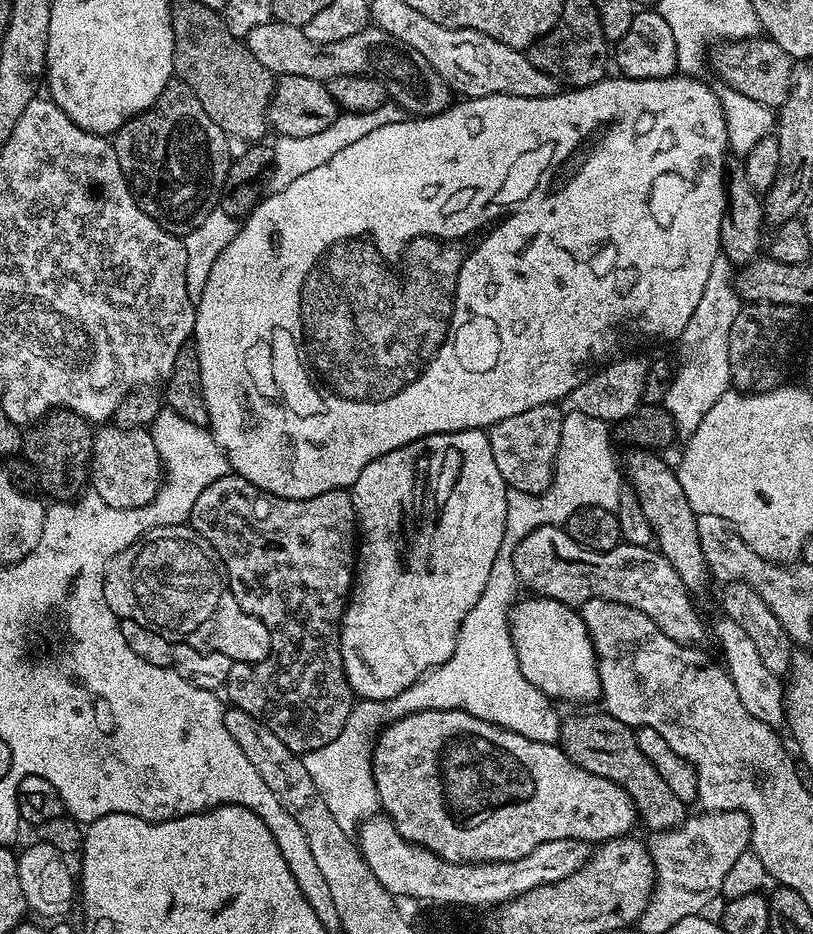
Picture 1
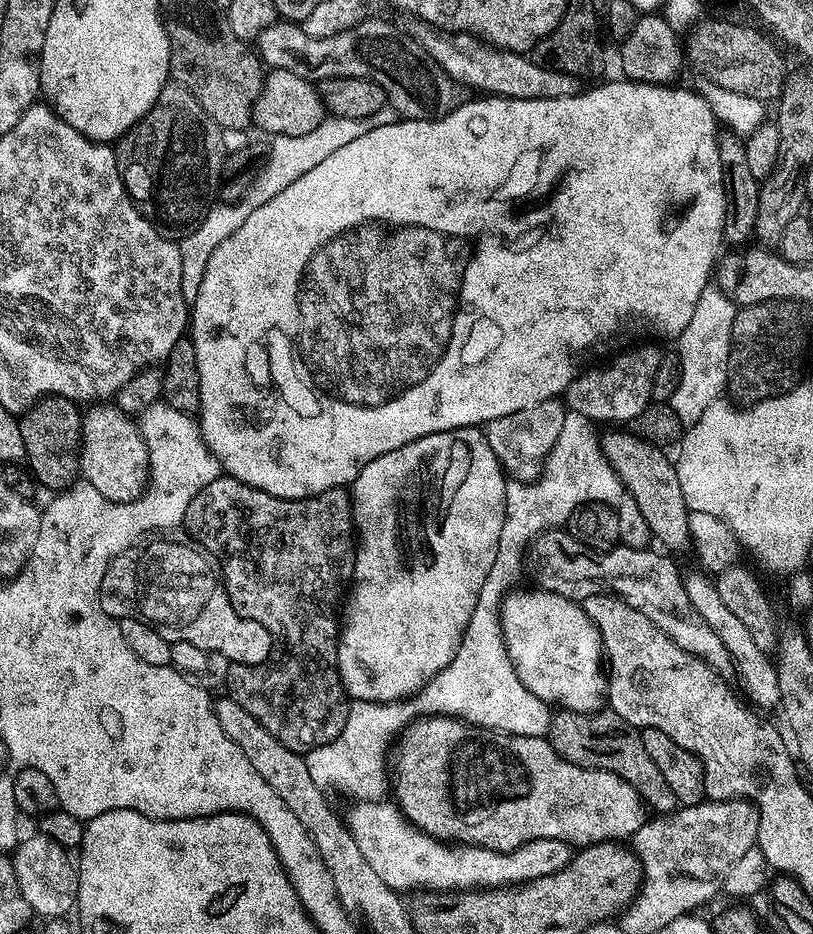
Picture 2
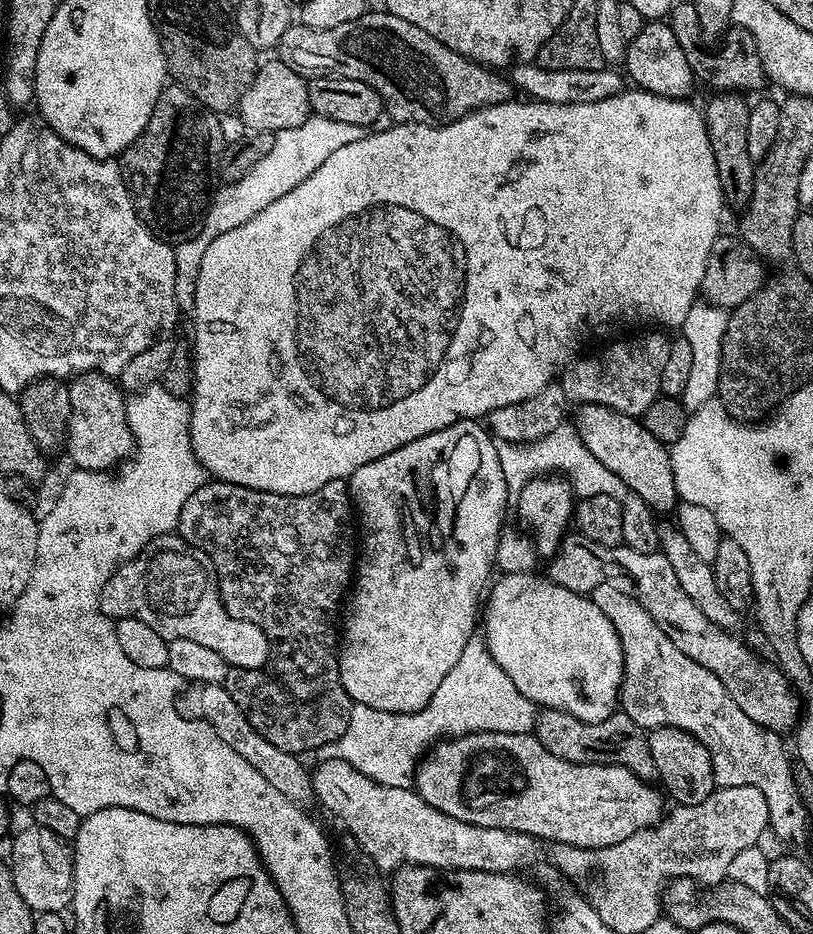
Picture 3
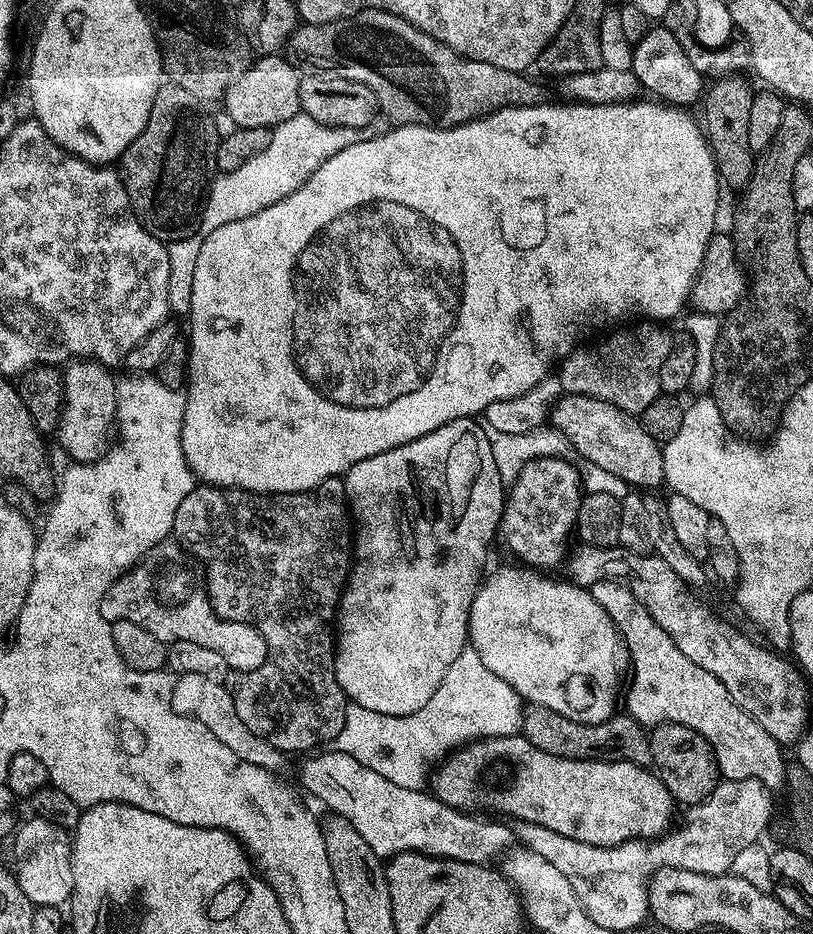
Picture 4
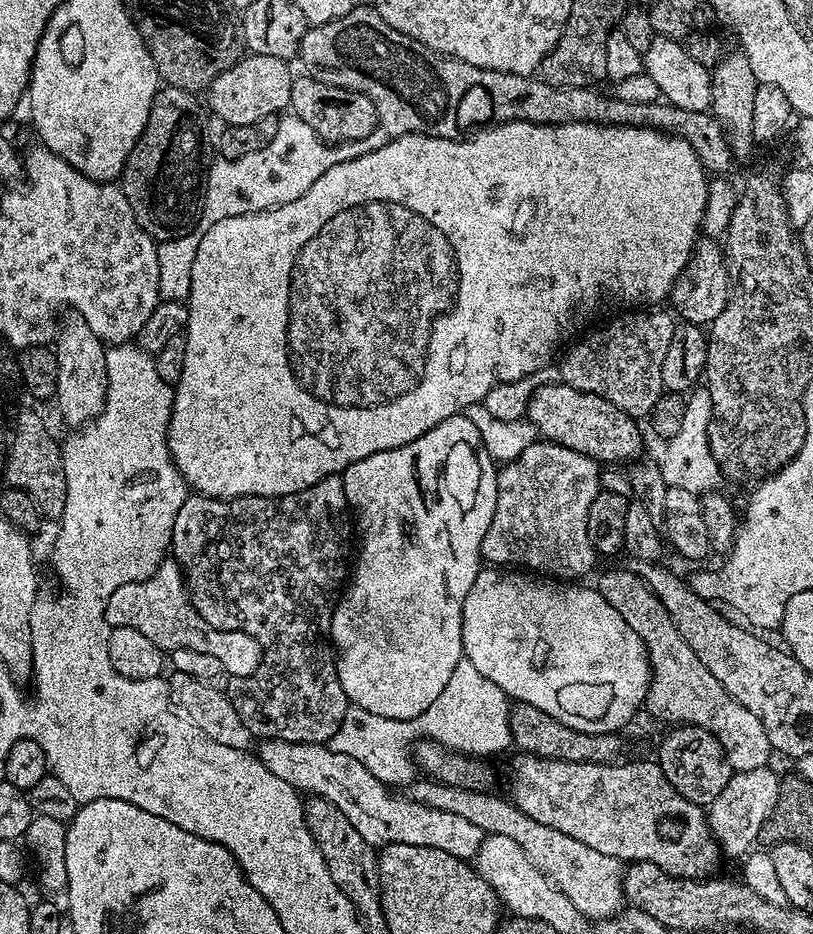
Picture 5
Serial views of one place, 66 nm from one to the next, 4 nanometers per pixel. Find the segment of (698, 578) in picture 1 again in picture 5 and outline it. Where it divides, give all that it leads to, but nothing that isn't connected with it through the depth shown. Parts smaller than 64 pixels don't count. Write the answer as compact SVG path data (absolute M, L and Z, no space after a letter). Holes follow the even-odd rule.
M563 382L537 387L528 397L526 419L545 441L586 454L604 466L620 466L623 460L632 462L640 456L640 428L633 417L618 410L614 402L606 402L598 394L585 394Z

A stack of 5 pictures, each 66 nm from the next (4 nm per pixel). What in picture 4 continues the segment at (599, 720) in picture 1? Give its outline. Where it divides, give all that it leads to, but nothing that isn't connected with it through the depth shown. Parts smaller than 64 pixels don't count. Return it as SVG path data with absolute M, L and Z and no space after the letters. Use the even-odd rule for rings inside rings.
M528 704L524 710L522 734L530 743L538 746L538 750L546 750L546 754L554 754L558 758L617 760L645 766L652 762L650 736L645 725L639 724L633 716L627 714L613 714L606 722L583 724L558 714L558 710L550 710L550 706Z

